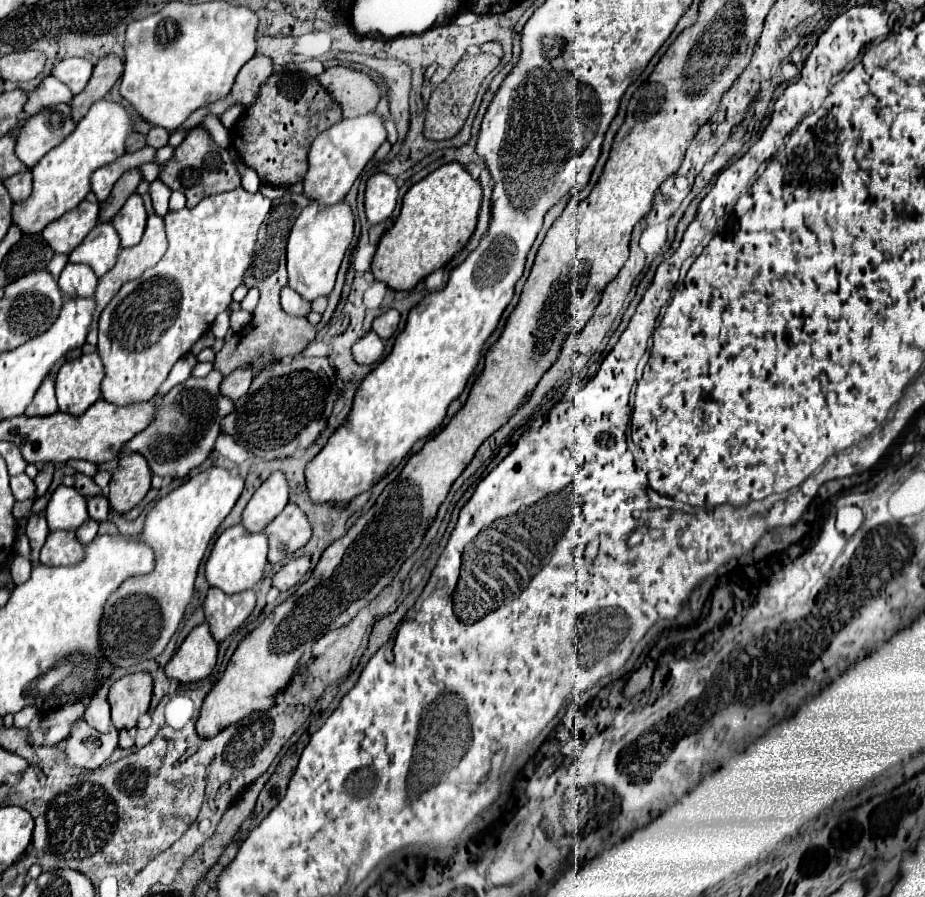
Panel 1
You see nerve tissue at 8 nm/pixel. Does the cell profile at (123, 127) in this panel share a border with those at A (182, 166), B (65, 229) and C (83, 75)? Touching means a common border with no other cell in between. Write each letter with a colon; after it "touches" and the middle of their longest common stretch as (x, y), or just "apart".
A: apart
B: touches (62, 215)
C: apart

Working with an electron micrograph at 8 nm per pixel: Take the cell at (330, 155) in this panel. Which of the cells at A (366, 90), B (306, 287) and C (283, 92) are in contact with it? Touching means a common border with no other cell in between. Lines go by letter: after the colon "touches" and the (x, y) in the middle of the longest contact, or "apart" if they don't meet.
A: touches (358, 115)
B: touches (326, 206)
C: touches (311, 144)

